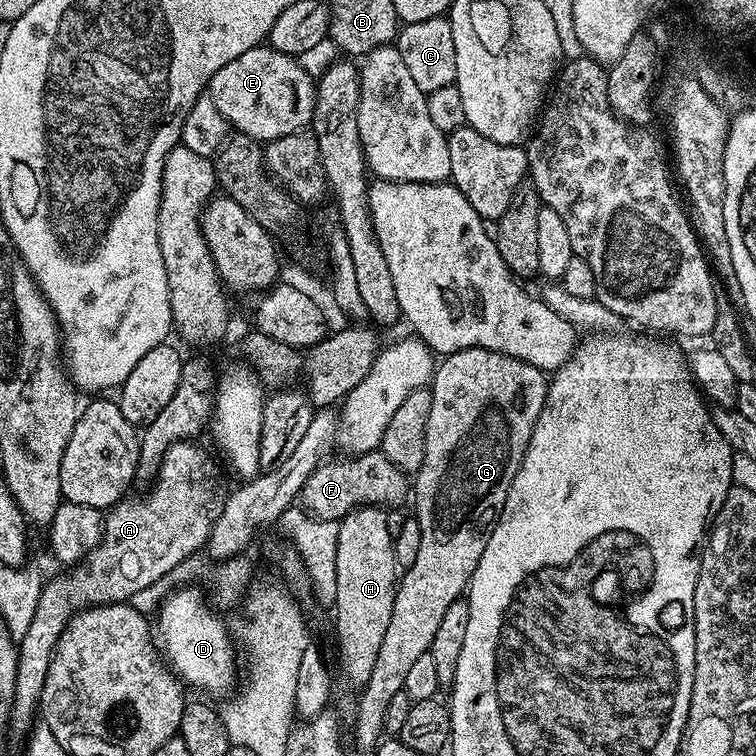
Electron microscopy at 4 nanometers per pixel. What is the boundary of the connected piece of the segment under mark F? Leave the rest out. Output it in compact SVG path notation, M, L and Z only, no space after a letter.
M379 450L364 452L360 456L349 455L347 458L340 459L344 460L325 459L306 478L298 497L299 503L305 512L317 516L320 520L335 520L339 522L357 506L400 506L400 503L404 500L404 495L407 492L409 495L409 477L398 466L394 466L394 462L390 462L383 452Z

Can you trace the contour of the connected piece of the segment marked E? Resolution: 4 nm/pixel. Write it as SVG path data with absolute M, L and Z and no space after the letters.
M268 44L252 47L232 62L226 63L211 76L206 90L214 106L227 118L229 125L241 135L249 136L257 142L269 142L305 129L311 123L316 101L313 75L307 73L295 57L280 53Z

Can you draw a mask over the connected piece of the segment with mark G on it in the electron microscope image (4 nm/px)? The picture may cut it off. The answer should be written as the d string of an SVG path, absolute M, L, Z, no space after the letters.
M467 348L466 350L447 353L441 360L444 361L441 364L439 361L435 365L430 385L432 401L430 402L430 416L426 418L422 466L414 473L414 496L416 492L414 515L418 522L418 530L422 530L422 546L418 546L418 555L414 557L414 566L403 569L402 575L399 577L396 593L394 594L394 610L390 614L390 626L386 626L386 638L382 638L382 647L379 648L378 658L374 662L374 674L370 674L370 682L366 682L366 686L359 693L360 705L356 708L356 744L362 751L368 753L371 753L376 745L381 743L382 737L385 735L386 706L394 699L394 694L404 691L406 674L409 672L410 666L415 660L422 658L422 654L426 654L429 648L432 647L434 633L438 630L439 623L442 622L442 614L446 614L446 606L450 606L450 602L461 599L465 595L468 583L471 582L474 570L478 566L478 558L484 549L485 539L506 502L510 482L514 482L514 474L526 454L532 431L538 422L538 414L542 403L542 374L534 366L530 366L518 358L498 354L494 350L486 350L485 348Z

